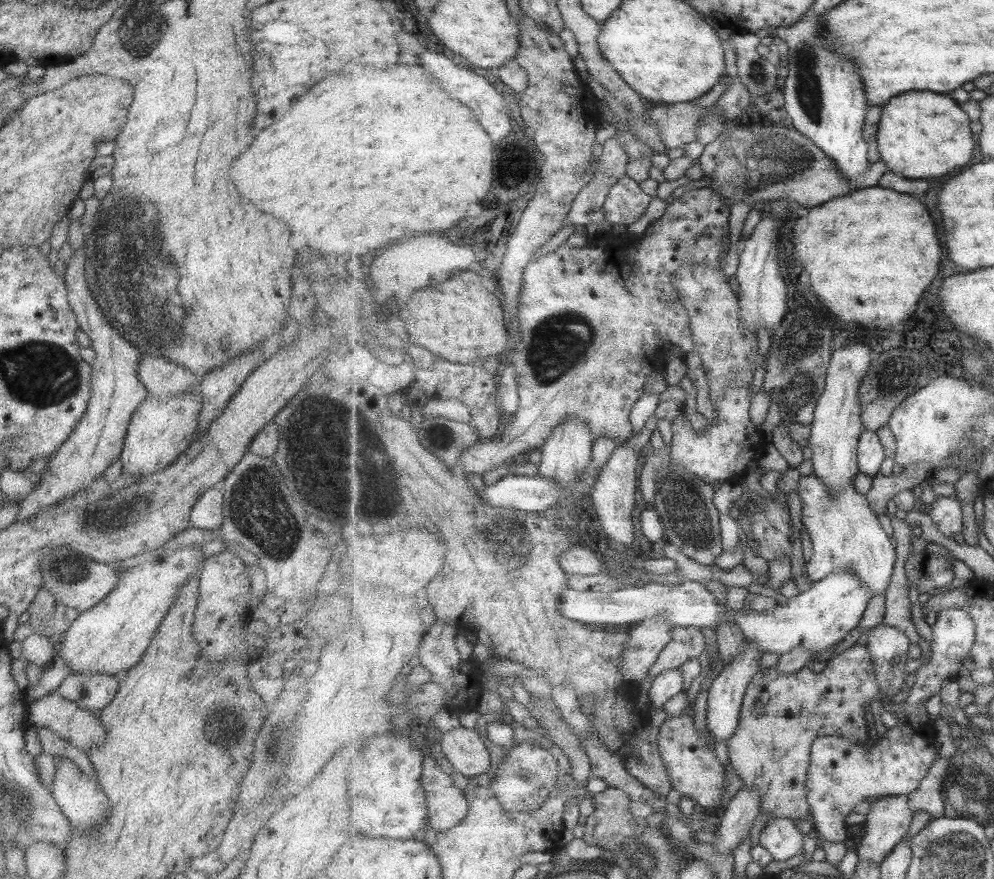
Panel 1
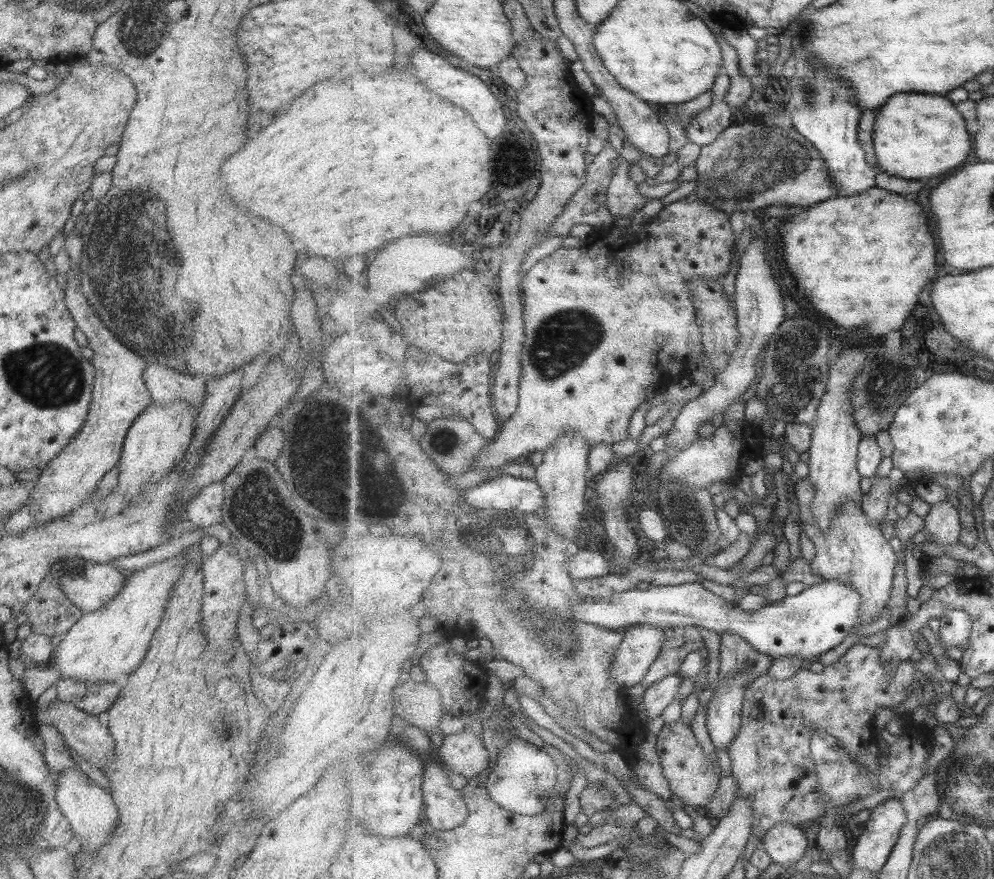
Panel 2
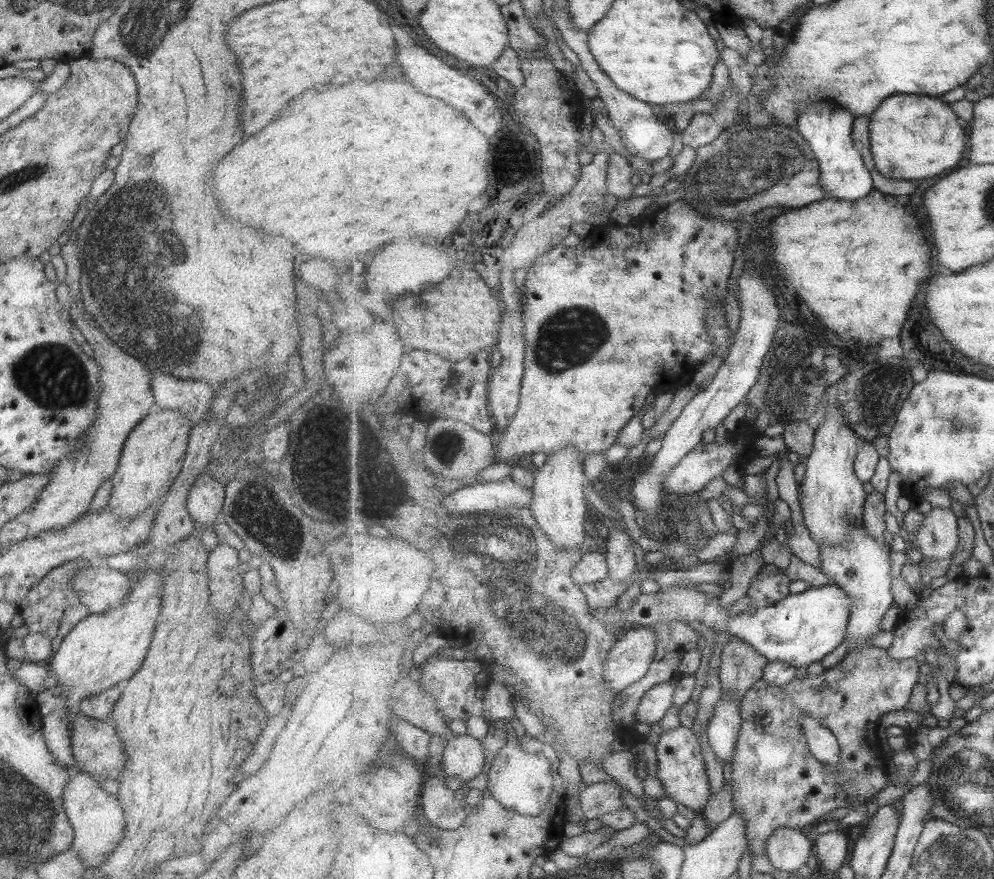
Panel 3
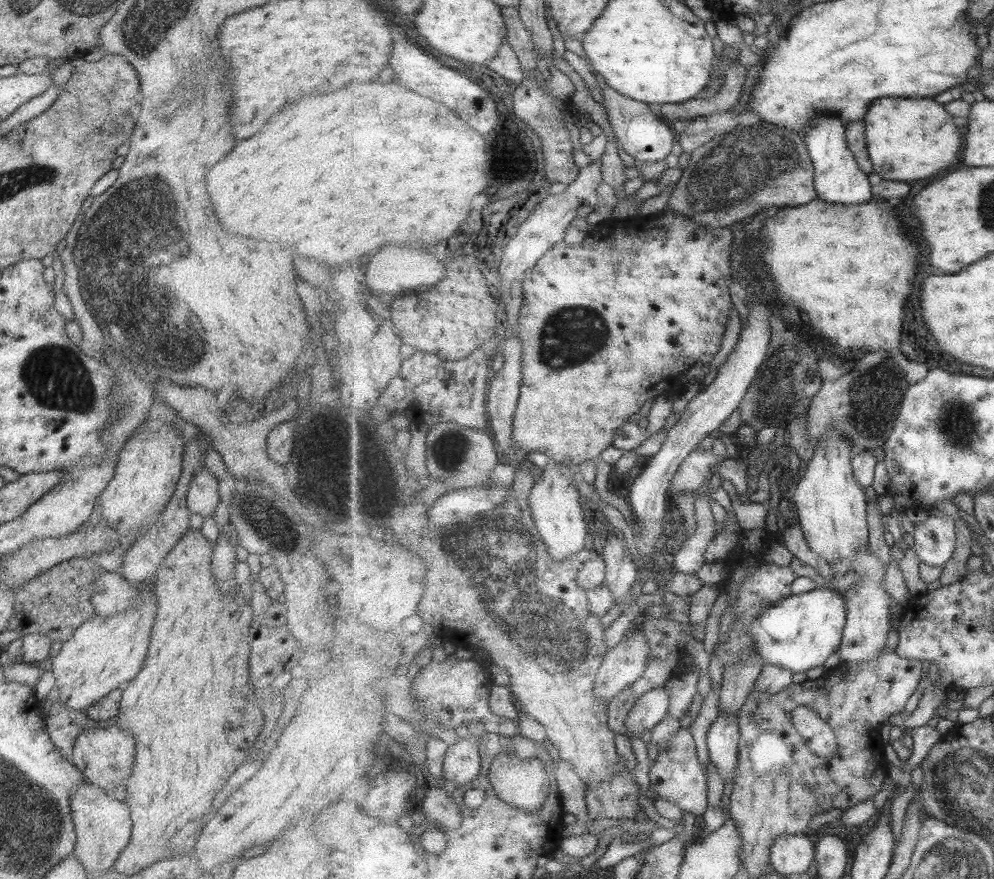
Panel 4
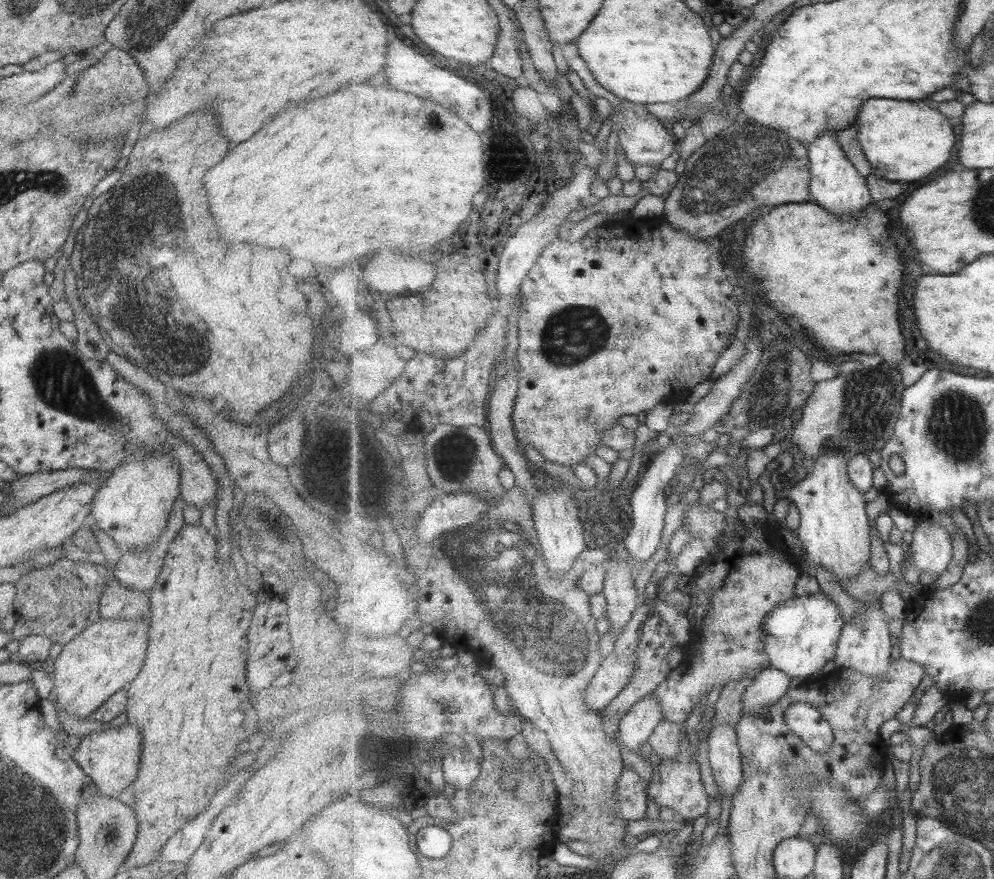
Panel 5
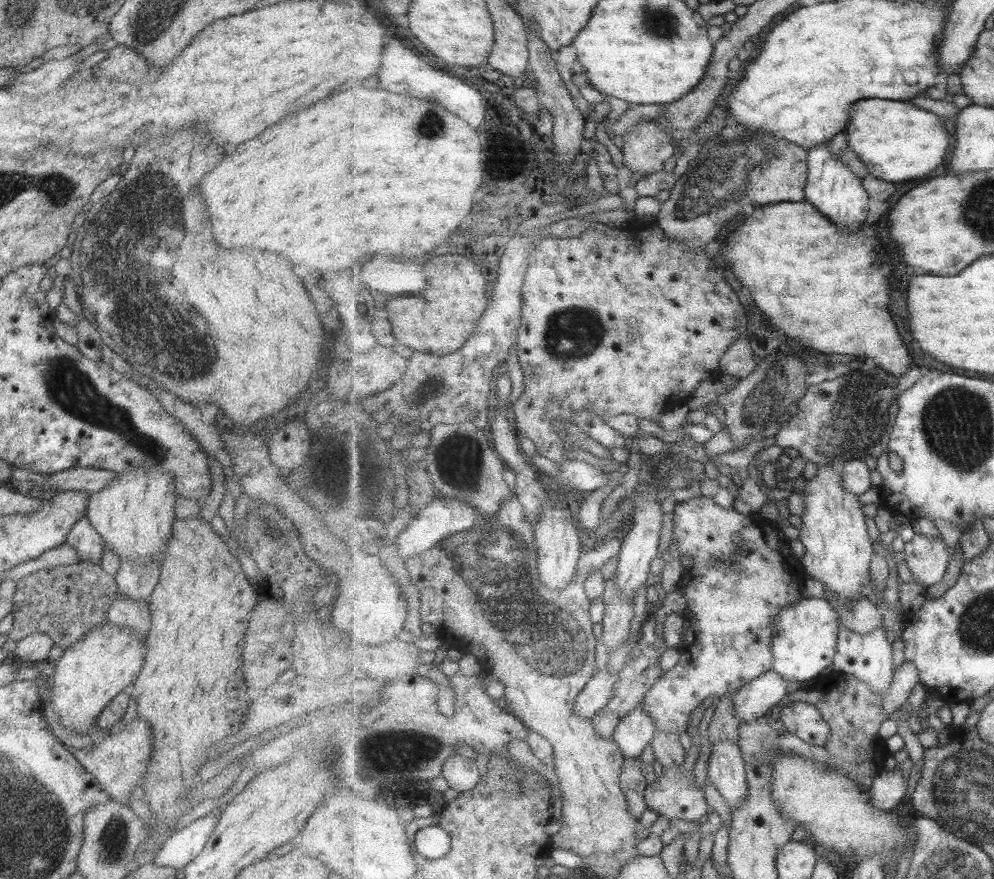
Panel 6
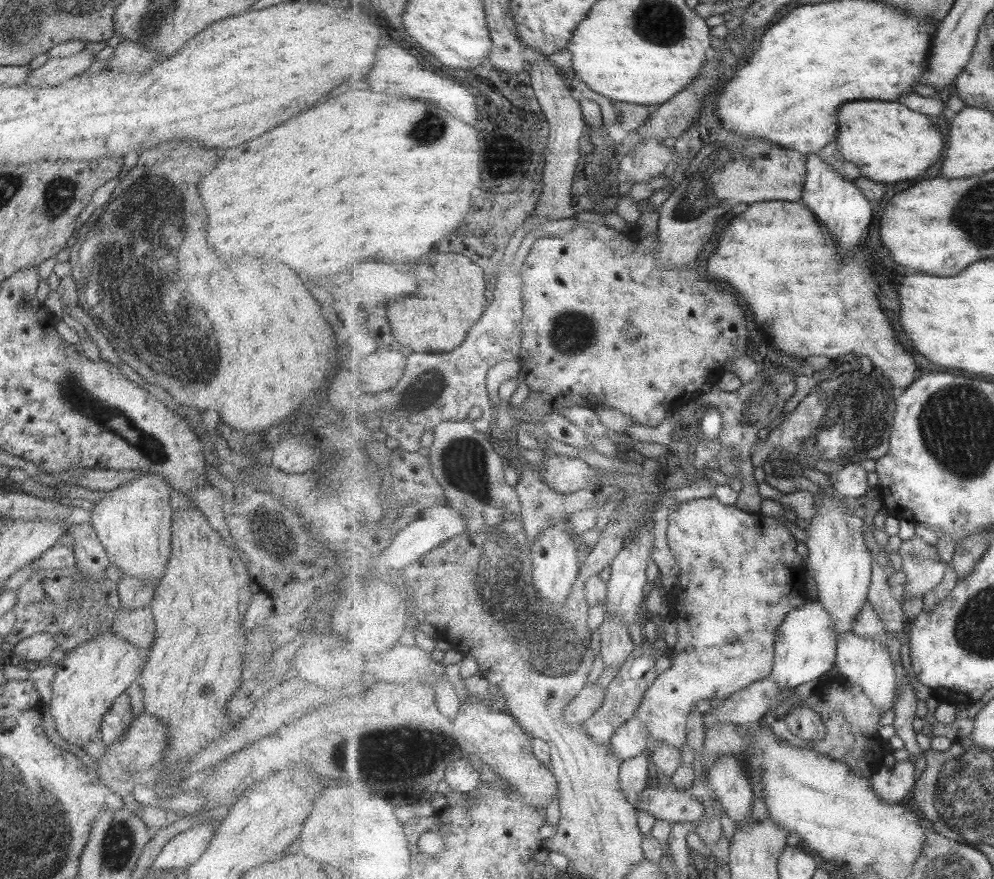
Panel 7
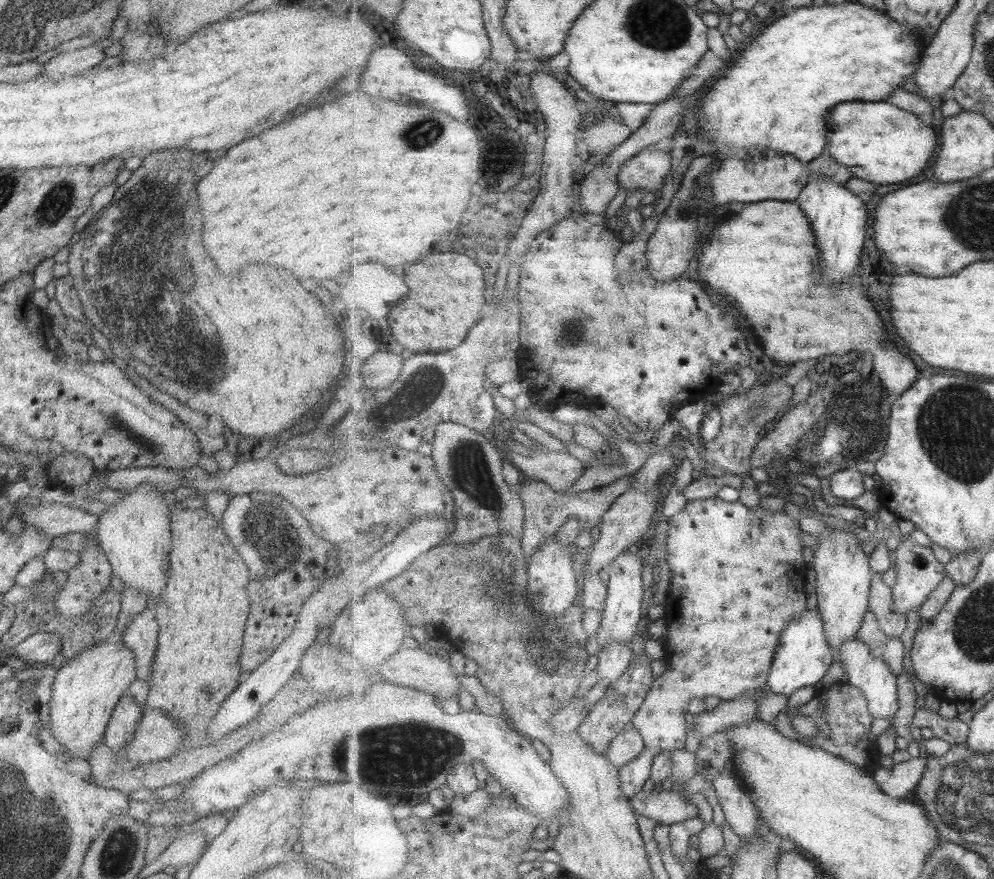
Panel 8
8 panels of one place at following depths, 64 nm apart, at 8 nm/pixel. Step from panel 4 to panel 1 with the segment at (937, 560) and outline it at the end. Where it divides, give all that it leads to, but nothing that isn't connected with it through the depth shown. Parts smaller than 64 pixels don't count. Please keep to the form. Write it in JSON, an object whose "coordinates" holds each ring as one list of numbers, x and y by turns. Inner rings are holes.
{"coordinates":[[959,496,949,498,939,497,932,503,931,514,929,515,937,530,950,538,963,530,963,504]]}

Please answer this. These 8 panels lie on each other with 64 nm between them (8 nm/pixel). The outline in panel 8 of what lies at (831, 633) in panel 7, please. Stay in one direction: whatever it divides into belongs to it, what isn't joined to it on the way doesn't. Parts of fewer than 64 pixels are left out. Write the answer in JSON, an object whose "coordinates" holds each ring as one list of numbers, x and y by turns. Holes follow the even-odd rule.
{"coordinates":[[818,608,806,610,797,617,797,620,789,622,789,626,781,634,781,642,776,650,768,680,771,692,789,696,802,686,809,684,814,686,827,674,833,661,838,658,834,654,828,635,825,634,825,622,821,615]]}

